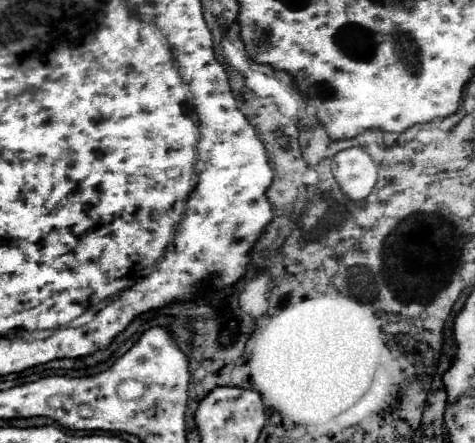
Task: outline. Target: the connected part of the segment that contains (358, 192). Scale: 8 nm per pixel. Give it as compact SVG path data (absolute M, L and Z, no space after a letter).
M345 149L333 157L333 175L343 193L361 203L377 183L377 165L363 149Z

